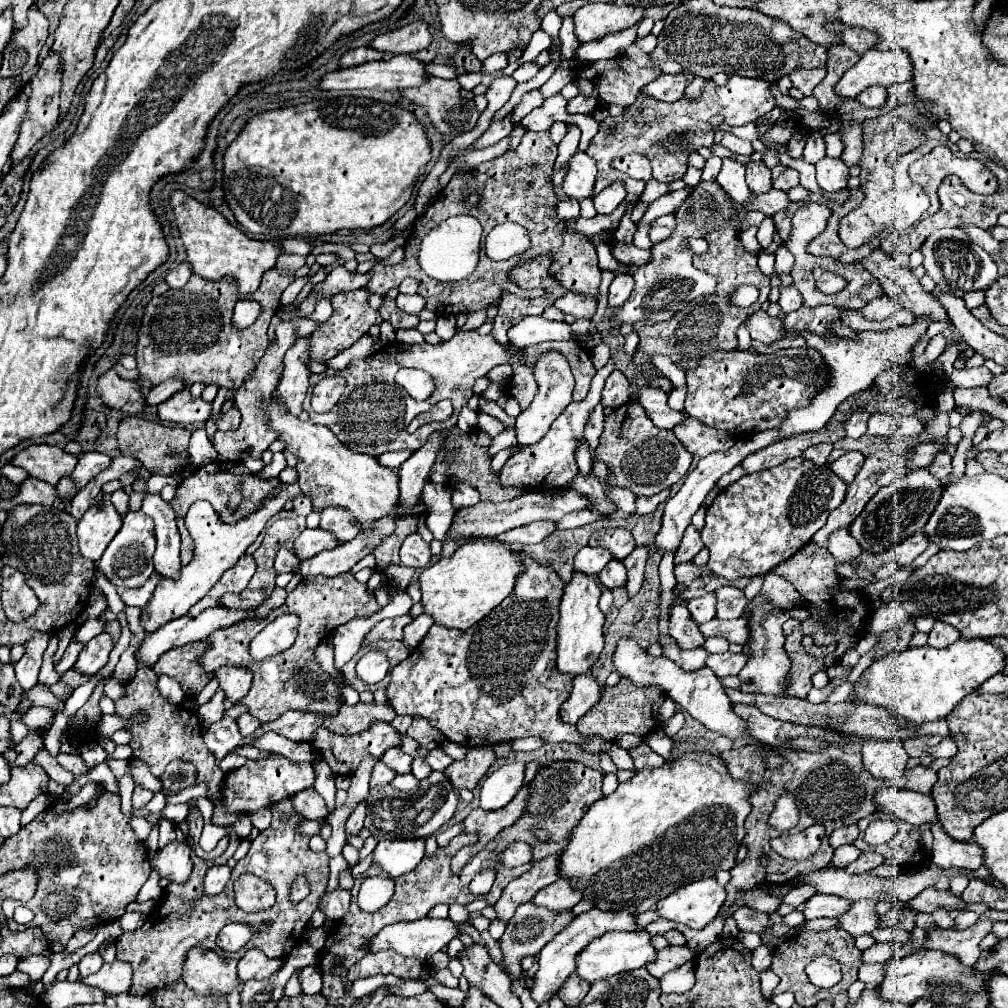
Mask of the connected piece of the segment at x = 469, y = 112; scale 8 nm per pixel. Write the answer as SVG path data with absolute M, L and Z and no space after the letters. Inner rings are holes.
M431 76L431 80L427 80L427 84L421 84L419 88L407 88L401 92L407 100L415 102L417 106L423 106L429 114L431 124L445 136L459 136L463 132L469 132L475 128L479 112L473 104L473 100L463 98L461 96L461 84L457 80L441 80ZM455 108L455 110L453 110Z

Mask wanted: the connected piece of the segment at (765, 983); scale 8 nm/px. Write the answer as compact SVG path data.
M767 969L760 973L760 985L762 995L770 1000L772 998L773 990L779 983L779 978L771 969Z

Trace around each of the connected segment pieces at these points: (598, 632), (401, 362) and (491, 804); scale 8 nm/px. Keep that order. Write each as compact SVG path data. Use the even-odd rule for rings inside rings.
M573 572L571 582L565 586L563 600L561 600L561 620L557 626L557 666L563 674L583 674L589 672L591 666L597 662L601 650L603 650L603 622L605 616L599 610L599 596L601 596L601 586L597 584L595 576L583 574L583 572Z
M459 330L449 342L443 342L439 346L431 346L431 344L409 346L409 344L395 342L395 344L381 348L377 354L373 354L369 358L351 360L351 364L347 368L337 370L337 374L341 374L347 380L347 388L331 412L327 412L327 414L313 412L313 408L309 404L309 400L311 400L309 394L303 402L303 410L309 414L309 420L313 424L327 426L335 436L339 436L347 444L347 448L351 448L355 452L369 454L369 456L381 456L391 450L403 450L403 448L417 450L427 442L427 436L433 430L453 428L457 424L457 416L459 416L461 408L473 396L473 384L477 378L485 376L495 366L509 364L511 358L521 360L523 352L525 352L525 348L517 348L511 344L501 346L491 334L481 336L477 332L465 332L465 330ZM399 368L421 368L421 370L429 372L435 378L433 396L425 402L415 402L413 398L409 398L409 394L395 382L395 374ZM443 398L449 398L455 408L455 412L449 420L425 424L411 435L404 431L409 426L409 422L415 418L415 414L427 412L431 406L435 406ZM403 400L405 400L405 412L403 412Z
M509 762L495 768L481 786L481 808L497 810L507 806L523 786L525 762Z

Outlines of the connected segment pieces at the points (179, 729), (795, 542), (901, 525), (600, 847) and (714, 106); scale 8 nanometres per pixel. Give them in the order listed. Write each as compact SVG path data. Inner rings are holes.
M139 666L135 678L125 684L123 698L119 698L115 702L115 714L127 720L127 730L131 732L129 746L133 748L131 758L143 760L149 766L153 776L159 778L171 760L181 758L181 760L197 766L197 770L199 770L197 784L205 782L209 788L209 796L221 790L225 773L216 764L215 756L203 742L197 714L191 708L179 708L179 706L163 700L157 690L157 674L151 668ZM139 712L145 712L147 718L143 722L131 722Z
M791 458L771 470L745 474L707 508L703 544L709 548L709 568L727 580L767 574L803 548L827 522L827 516L845 500L847 486L829 466L819 468L811 460Z
M919 468L909 472L903 480L897 480L885 488L881 488L865 506L865 510L853 520L849 526L849 534L859 542L859 546L867 552L883 552L907 536L915 534L917 530L923 530L929 516L933 514L941 494L943 484L931 476L927 468Z
M689 752L679 756L673 762L665 762L659 768L643 768L637 770L633 778L629 778L627 782L619 784L617 790L607 796L597 800L587 814L581 818L579 826L573 832L573 838L569 840L569 846L563 850L561 854L561 878L571 878L575 888L585 892L585 900L593 900L597 908L603 910L619 910L619 908L637 908L637 912L645 912L649 908L655 908L655 904L659 900L663 900L665 896L669 896L671 892L675 892L675 888L681 888L683 884L689 884L691 880L699 880L699 878L711 878L715 876L715 872L719 870L731 870L735 866L735 854L743 842L745 836L745 818L751 812L751 804L749 804L749 796L755 792L755 784L749 784L745 780L733 780L727 772L725 762L717 756L717 754L709 754L709 752Z
M729 76L727 84L717 86L713 80L705 82L703 92L697 98L683 98L677 100L675 104L663 104L651 96L643 96L641 92L637 94L637 102L633 106L625 108L625 114L617 118L605 118L599 126L599 132L593 136L587 154L597 162L599 174L595 182L595 194L599 194L603 188L607 188L613 182L623 182L627 190L625 202L637 202L639 196L645 190L645 182L633 180L621 172L617 172L611 166L613 158L637 152L643 154L651 160L653 166L653 178L659 182L673 182L681 180L687 172L687 158L691 152L699 150L701 146L711 148L713 144L713 134L715 130L709 126L709 118L715 114L721 114L725 118L725 124L729 126L743 126L747 122L755 122L759 116L771 112L775 108L775 98L769 92L769 82L765 80L747 80L743 76ZM635 112L641 112L641 116L635 116ZM615 126L615 134L607 134L609 128Z

